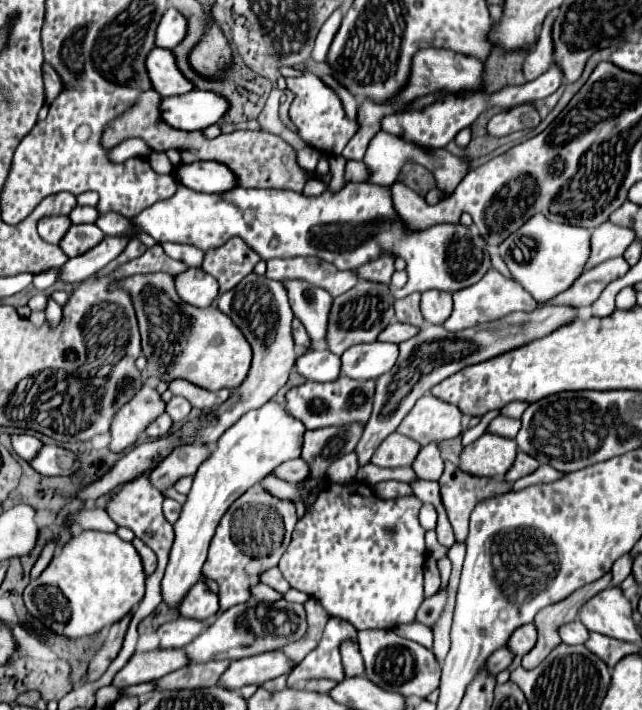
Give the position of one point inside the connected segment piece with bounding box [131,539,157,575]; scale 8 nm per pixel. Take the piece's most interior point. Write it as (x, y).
(147, 556)

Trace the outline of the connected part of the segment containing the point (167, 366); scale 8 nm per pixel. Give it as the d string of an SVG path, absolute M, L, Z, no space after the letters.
M151 273L151 275L133 275L123 281L119 281L119 287L127 289L133 297L139 329L141 329L141 345L143 355L147 357L147 373L151 377L159 377L165 383L171 383L175 379L185 379L201 389L207 391L219 391L219 389L233 389L243 383L249 367L251 367L251 347L247 339L243 339L243 333L231 323L227 315L223 315L215 307L193 307L189 303L183 303L175 291L175 279L167 273Z

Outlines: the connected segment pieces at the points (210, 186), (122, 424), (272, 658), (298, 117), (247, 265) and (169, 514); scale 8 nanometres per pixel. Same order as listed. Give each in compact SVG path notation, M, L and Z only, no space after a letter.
M199 161L199 163L181 163L173 169L175 179L201 193L223 193L229 189L235 189L235 175L221 163L211 161Z
M143 385L135 397L115 413L111 421L109 449L113 453L121 453L133 447L139 435L143 435L147 423L151 423L151 419L157 419L161 413L165 413L161 395L153 387Z
M267 651L263 655L233 661L231 667L223 673L219 685L237 691L243 685L261 685L263 681L275 679L279 675L289 675L293 667L295 663L283 655L283 651Z
M303 73L299 77L287 77L285 81L287 81L287 89L295 93L295 101L291 103L289 113L291 113L291 121L297 125L301 139L307 145L317 147L319 151L327 155L341 155L351 135L357 131L357 123L347 119L337 93L313 73Z
M233 237L223 247L205 251L201 267L219 281L219 291L225 293L247 277L259 261L261 257L241 237Z
M173 499L163 501L163 515L167 517L169 523L175 523L175 519L179 517L179 507L181 507L181 503L177 503Z

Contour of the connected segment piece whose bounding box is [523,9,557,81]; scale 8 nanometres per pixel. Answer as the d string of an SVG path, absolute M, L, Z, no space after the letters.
M553 9L545 23L543 23L543 29L539 33L539 41L537 41L537 47L533 53L527 55L525 63L523 63L523 75L527 81L533 81L537 79L539 75L543 75L543 71L547 71L547 67L553 63L553 53L555 53L555 47L553 47L553 37L551 37L551 27L553 27L553 21L557 17L557 9Z

